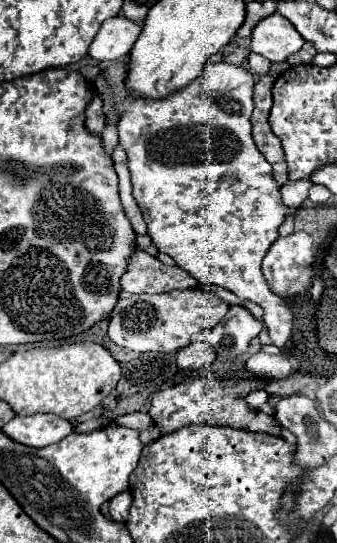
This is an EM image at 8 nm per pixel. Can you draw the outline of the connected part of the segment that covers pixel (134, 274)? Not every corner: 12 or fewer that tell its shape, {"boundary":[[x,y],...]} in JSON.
{"boundary":[[134,246],[120,278],[124,292],[196,288],[182,268]]}

